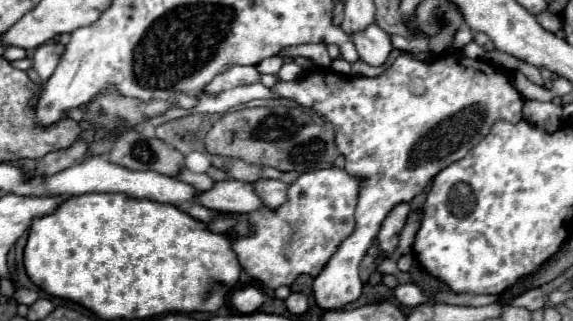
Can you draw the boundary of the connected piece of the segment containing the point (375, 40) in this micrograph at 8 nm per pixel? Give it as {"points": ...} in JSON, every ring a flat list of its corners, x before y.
{"points":[[369,25,363,31,357,31,353,35,349,35,349,39,353,41,359,57,373,67,379,67,387,61,389,53,391,53,391,41,389,35,379,27,379,25]]}

